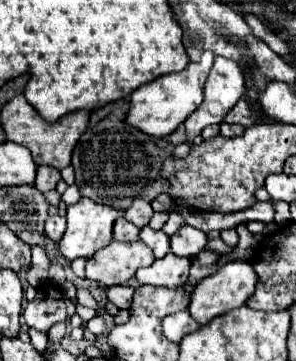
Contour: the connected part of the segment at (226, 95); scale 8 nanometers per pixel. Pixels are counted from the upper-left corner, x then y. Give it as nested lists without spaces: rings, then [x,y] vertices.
[[[216,56],[214,60],[214,66],[208,74],[208,80],[206,80],[206,86],[204,86],[204,102],[198,106],[198,110],[184,122],[186,126],[186,142],[184,144],[178,144],[174,146],[174,152],[172,156],[174,158],[184,158],[190,150],[192,150],[192,140],[202,132],[202,128],[210,126],[210,124],[220,124],[224,120],[224,116],[234,108],[234,104],[246,94],[246,80],[244,80],[244,72],[242,68],[230,60],[230,58],[222,58],[222,56]]]

